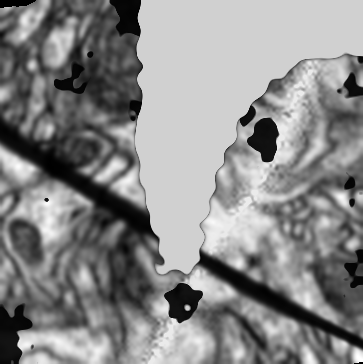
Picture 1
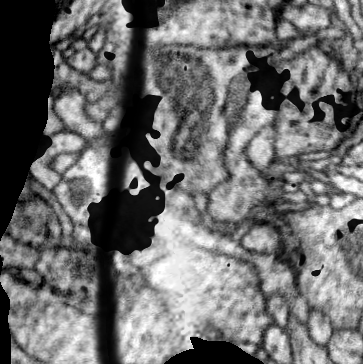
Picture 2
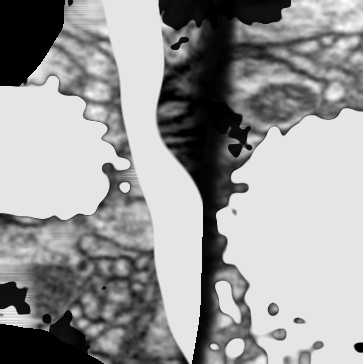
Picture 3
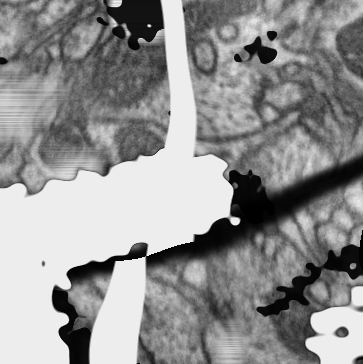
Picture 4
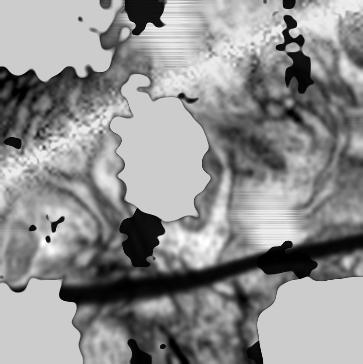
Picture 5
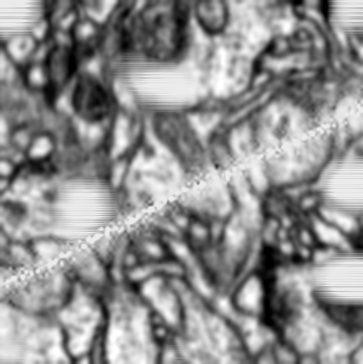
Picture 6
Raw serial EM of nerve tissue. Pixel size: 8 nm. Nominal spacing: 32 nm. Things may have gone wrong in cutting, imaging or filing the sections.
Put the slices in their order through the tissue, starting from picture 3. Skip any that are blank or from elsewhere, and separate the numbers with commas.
3, 5, 1, 4, 2, 6

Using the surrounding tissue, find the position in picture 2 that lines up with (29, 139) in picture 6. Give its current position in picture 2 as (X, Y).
(103, 111)

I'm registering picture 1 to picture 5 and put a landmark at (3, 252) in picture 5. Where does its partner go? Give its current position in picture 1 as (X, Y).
(10, 249)

